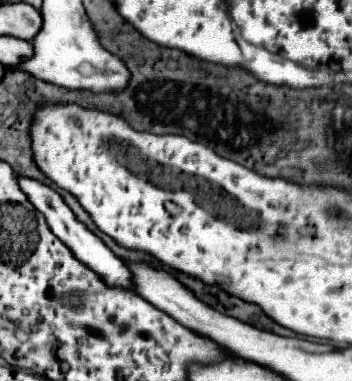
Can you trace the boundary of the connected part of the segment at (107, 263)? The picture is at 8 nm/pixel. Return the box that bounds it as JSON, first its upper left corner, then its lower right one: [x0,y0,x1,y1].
[16,174,132,288]

